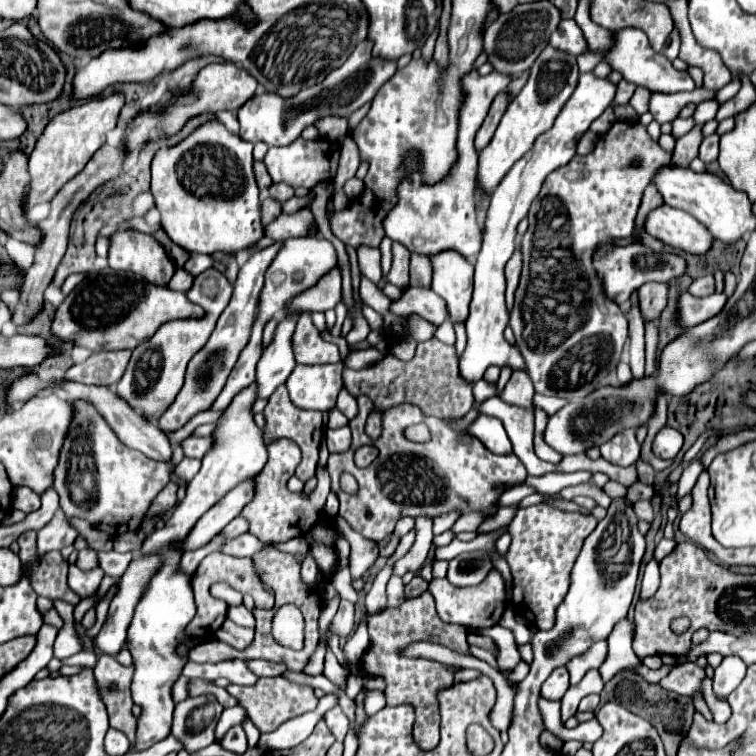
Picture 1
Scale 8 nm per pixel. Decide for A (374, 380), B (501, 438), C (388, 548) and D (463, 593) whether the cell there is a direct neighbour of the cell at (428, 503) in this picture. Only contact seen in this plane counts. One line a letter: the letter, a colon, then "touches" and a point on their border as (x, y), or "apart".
A: touches (385, 411)
B: touches (488, 448)
C: touches (385, 535)
D: apart

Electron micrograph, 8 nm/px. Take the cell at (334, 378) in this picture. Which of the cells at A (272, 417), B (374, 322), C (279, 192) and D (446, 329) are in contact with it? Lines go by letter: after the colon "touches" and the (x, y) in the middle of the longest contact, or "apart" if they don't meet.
A: touches (298, 406)
B: apart
C: apart
D: apart

